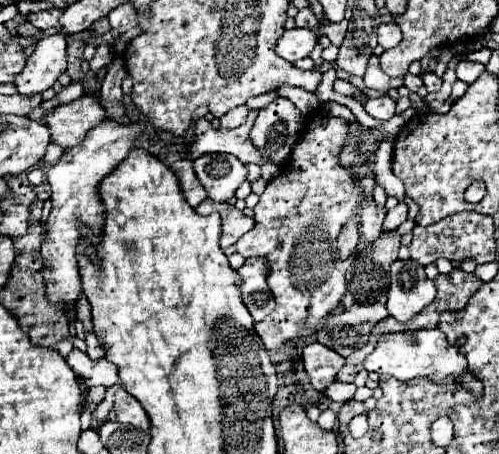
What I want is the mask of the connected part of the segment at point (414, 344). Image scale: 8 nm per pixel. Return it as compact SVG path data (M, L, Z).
M420 329L420 331L404 331L404 333L390 333L380 337L376 349L366 359L366 371L378 375L392 375L396 379L408 381L416 377L424 377L432 383L440 383L448 377L458 381L462 389L466 389L474 399L482 399L482 381L470 373L466 367L466 357L458 351L458 347L450 345L446 335L440 329Z

